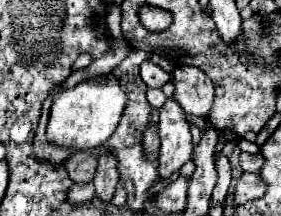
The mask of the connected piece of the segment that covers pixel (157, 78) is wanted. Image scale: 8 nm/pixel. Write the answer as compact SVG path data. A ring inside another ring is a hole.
M143 61L141 63L141 79L147 87L163 87L165 83L171 81L171 75L167 71L163 71L159 65L155 65L153 61Z

